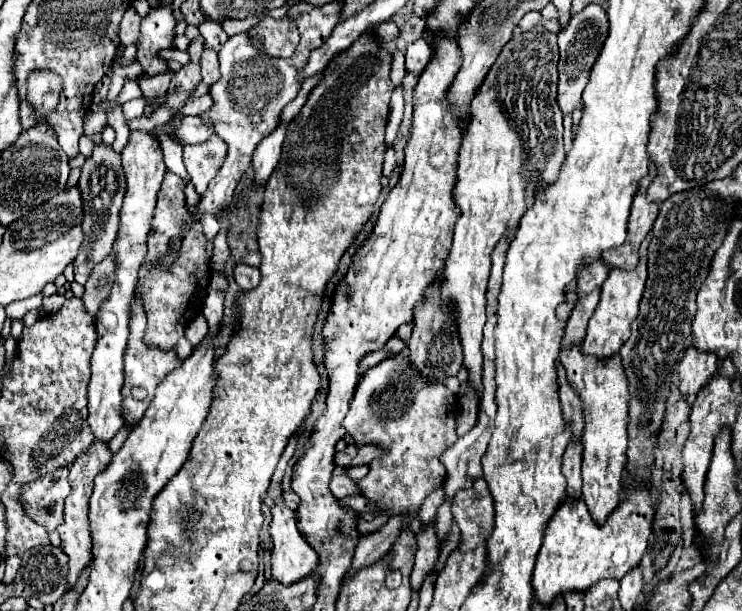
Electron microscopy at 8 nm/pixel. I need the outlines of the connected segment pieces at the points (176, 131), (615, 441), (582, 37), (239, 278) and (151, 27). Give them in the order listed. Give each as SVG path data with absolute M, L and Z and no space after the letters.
M186 116L180 126L170 126L168 132L174 134L180 144L202 144L210 134L214 134L212 128L208 128L208 124L204 124L198 116Z
M574 344L572 348L562 348L560 362L564 364L568 372L568 380L574 386L574 390L584 400L584 462L582 462L582 498L588 504L588 510L596 516L598 522L604 522L608 518L608 512L616 506L616 500L620 500L620 486L622 486L622 474L626 468L626 448L628 448L628 378L622 366L620 354L614 354L610 358L598 358L588 356L582 352L580 344Z
M588 4L584 10L572 14L568 24L558 34L560 44L560 64L558 64L558 104L562 114L572 114L574 110L582 110L582 92L588 84L588 74L592 64L602 50L604 40L608 38L608 14L598 4Z
M238 262L238 264L234 266L234 280L236 280L236 284L238 284L242 290L252 290L252 288L256 288L256 284L260 282L260 272L258 272L258 268L254 268L254 266L248 266L248 264Z
M172 6L152 8L150 14L142 20L140 38L138 38L138 60L146 68L146 74L164 74L166 60L158 58L162 48L170 48L172 32L174 32L174 14Z

